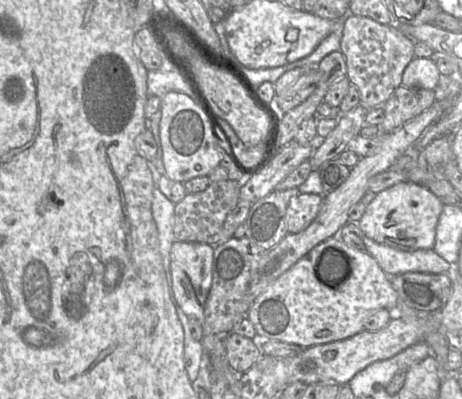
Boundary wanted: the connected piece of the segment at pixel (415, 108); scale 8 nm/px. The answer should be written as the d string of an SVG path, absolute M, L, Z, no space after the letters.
M400 85L383 104L382 132L391 132L406 121L428 109L434 102L435 91Z

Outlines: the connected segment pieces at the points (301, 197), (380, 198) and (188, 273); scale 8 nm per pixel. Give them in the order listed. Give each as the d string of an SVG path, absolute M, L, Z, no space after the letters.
M299 193L292 197L285 213L287 233L298 233L306 229L316 218L322 199L322 195L311 193Z
M410 181L400 182L379 192L357 224L364 235L379 244L404 251L433 249L443 206L426 187Z
M174 241L170 249L172 288L177 303L188 317L197 318L204 328L204 304L212 283L214 245Z

